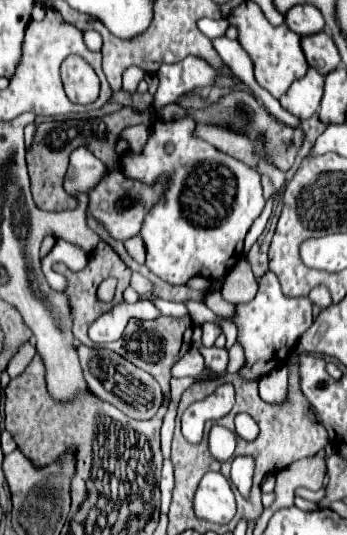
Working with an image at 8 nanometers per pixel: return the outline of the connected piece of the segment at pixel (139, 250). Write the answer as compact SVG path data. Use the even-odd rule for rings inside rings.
M135 236L135 238L129 238L125 242L125 248L129 250L129 254L139 262L139 264L145 264L145 258L147 258L147 248L145 248L145 242L141 236Z

